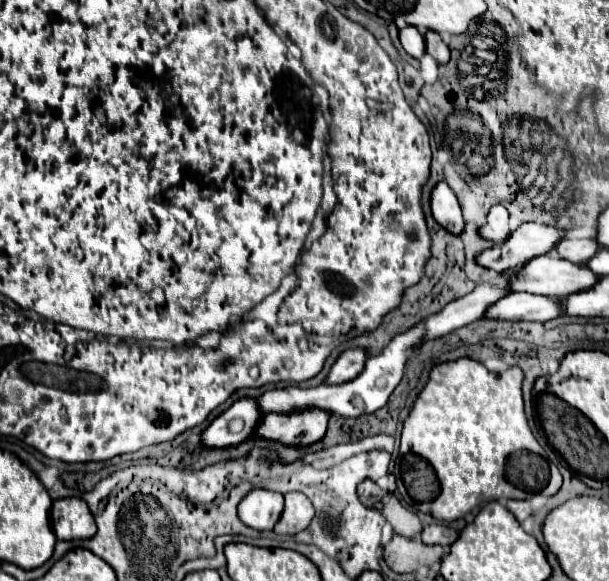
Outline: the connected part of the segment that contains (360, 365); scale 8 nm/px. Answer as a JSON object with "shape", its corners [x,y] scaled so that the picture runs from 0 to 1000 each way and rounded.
{"shape":[[[596,599],[567,602],[547,627],[547,633],[537,647],[537,661],[560,661],[560,657],[570,657],[570,654],[589,647],[589,640],[599,633],[603,616],[606,613],[603,613],[603,606],[596,606]]]}

